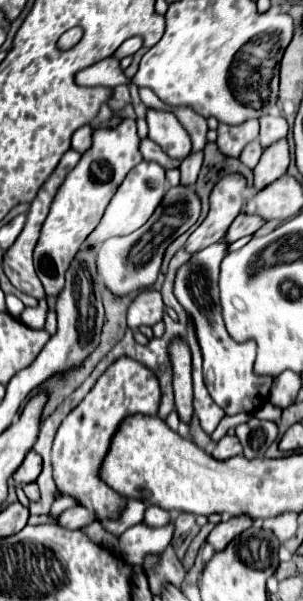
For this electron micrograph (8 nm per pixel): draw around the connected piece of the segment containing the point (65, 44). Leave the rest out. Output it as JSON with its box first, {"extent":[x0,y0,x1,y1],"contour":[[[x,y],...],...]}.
{"extent":[58,27,83,51],"contour":[[[74,27],[66,31],[58,40],[59,49],[66,51],[75,46],[75,43],[81,39],[83,30],[80,27]]]}

